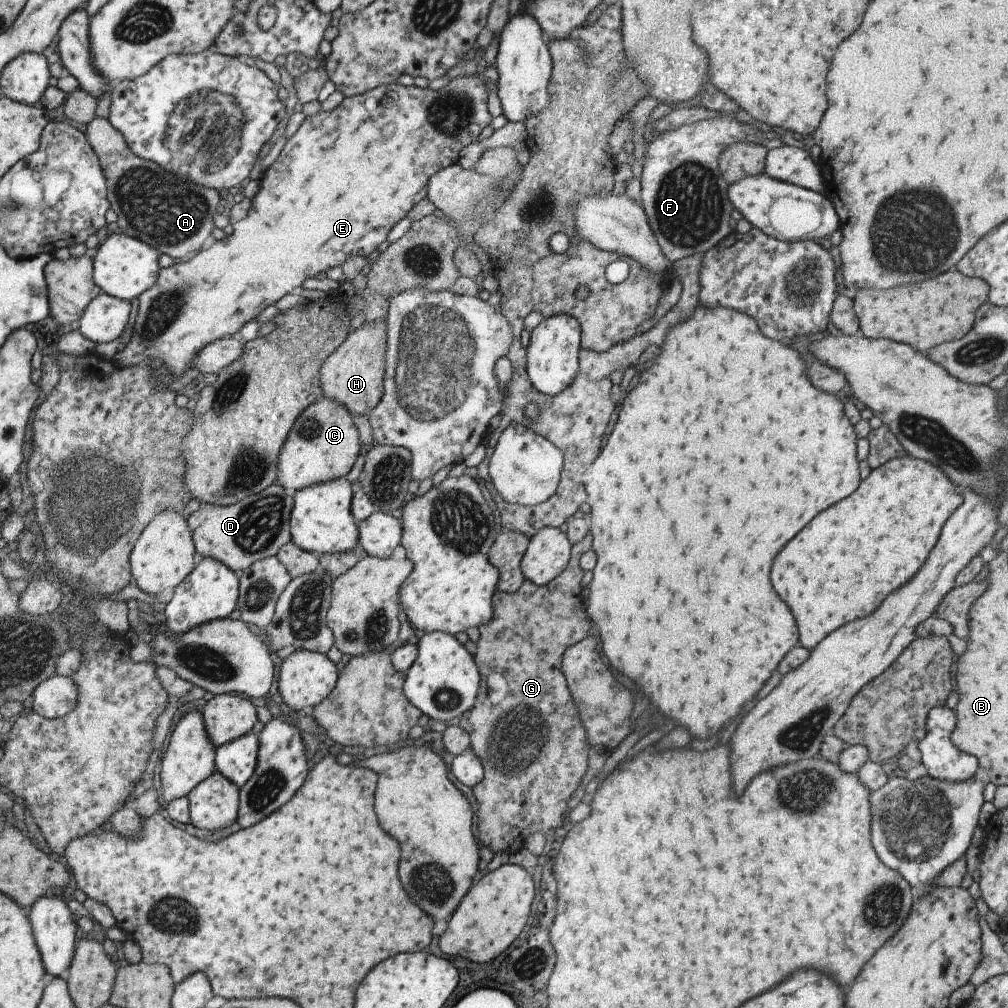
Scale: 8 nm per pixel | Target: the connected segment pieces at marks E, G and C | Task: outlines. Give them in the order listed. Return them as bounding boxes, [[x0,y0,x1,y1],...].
[[113,75,492,377],[458,534,590,853],[277,396,361,490]]

